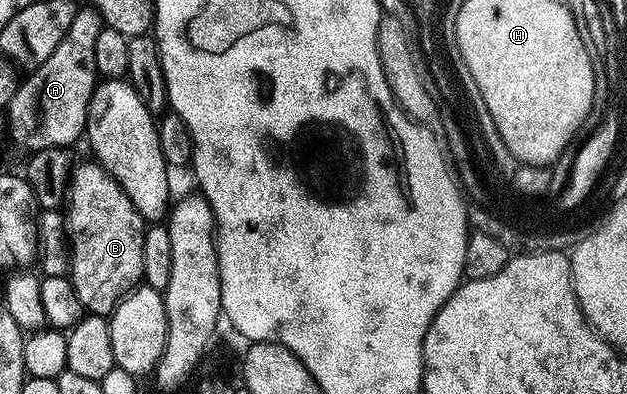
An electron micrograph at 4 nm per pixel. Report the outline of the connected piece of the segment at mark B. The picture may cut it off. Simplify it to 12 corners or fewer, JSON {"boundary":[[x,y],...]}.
{"boundary":[[94,160],[70,177],[70,279],[110,316],[143,282],[145,223]]}

